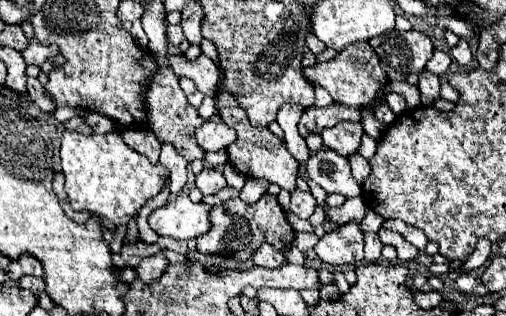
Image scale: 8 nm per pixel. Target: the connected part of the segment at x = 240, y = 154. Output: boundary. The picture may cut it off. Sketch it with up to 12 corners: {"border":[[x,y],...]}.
{"border":[[227,92],[217,100],[237,132],[229,164],[293,192],[299,164],[269,128],[251,126]]}

